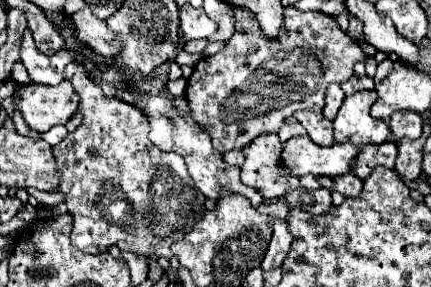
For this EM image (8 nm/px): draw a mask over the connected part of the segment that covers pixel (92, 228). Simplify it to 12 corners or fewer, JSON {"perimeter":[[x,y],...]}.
{"perimeter":[[29,27],[31,81],[73,83],[83,123],[53,147],[71,241],[149,259],[203,219],[179,155],[147,117],[63,73]]}

